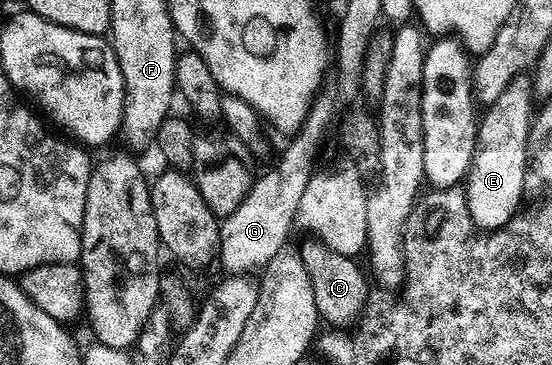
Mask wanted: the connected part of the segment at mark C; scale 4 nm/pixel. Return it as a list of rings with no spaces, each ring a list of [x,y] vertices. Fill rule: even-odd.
[[[307,240],[307,241],[308,242],[304,242],[302,244],[299,243],[298,249],[300,252],[300,259],[302,260],[304,267],[306,268],[306,272],[310,276],[310,284],[314,288],[314,304],[318,308],[318,312],[320,313],[321,319],[323,319],[325,323],[329,322],[329,324],[332,325],[329,327],[332,328],[355,327],[357,323],[361,321],[362,315],[360,315],[360,313],[363,312],[364,305],[366,305],[368,302],[368,286],[370,287],[370,282],[369,279],[366,277],[365,271],[362,269],[362,266],[361,266],[362,271],[360,271],[360,266],[358,263],[356,263],[357,259],[355,257],[349,256],[347,254],[343,254],[342,252],[338,252],[337,250],[330,248],[329,246],[325,245],[324,242],[321,242],[319,240]]]

